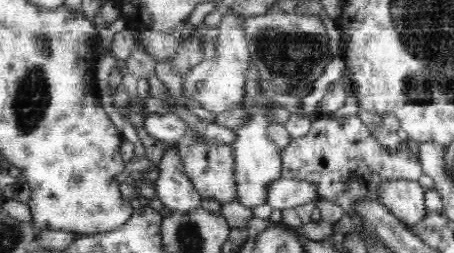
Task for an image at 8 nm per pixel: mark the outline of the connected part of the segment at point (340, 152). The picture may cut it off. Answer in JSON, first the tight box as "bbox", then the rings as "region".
{"bbox":[281,116,423,213],"region":[[[358,116],[346,119],[318,119],[312,122],[310,132],[291,139],[281,153],[282,178],[298,179],[314,184],[322,200],[342,207],[344,213],[356,212],[356,201],[374,199],[374,192],[386,181],[419,181],[423,168],[406,143],[395,152],[384,148],[370,134],[369,127]]]}

